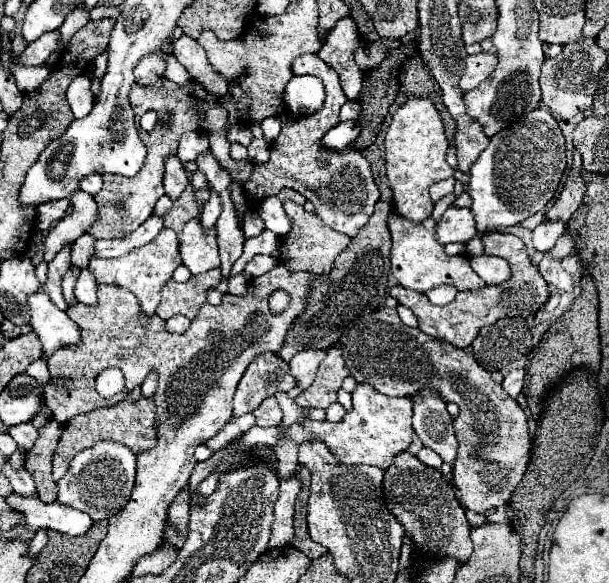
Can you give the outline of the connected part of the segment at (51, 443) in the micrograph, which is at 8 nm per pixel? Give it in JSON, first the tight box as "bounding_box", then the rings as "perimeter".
{"bounding_box":[26,419,62,503],"perimeter":[[[50,419],[38,429],[38,439],[30,451],[26,451],[26,469],[34,477],[38,499],[42,503],[52,503],[57,498],[58,489],[52,479],[52,455],[56,451],[58,439],[62,435],[62,423]]]}

